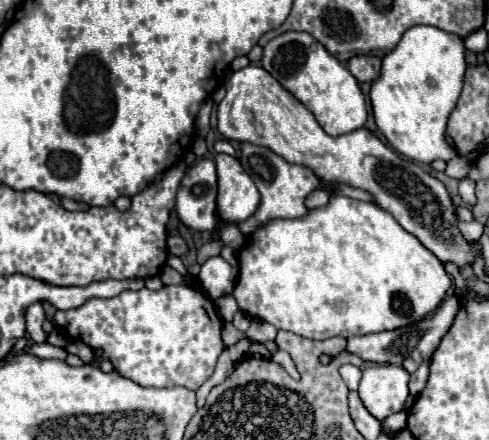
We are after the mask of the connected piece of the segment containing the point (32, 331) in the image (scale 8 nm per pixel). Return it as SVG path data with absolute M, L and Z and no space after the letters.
M34 303L26 309L26 329L28 329L28 337L34 343L46 343L46 333L42 331L42 323L44 323L44 309L40 303Z

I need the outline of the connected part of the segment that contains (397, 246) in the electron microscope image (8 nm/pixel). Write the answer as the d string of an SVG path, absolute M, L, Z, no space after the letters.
M330 195L328 205L308 211L304 217L298 217L298 219L272 219L272 221L260 225L250 235L248 243L240 249L238 267L240 267L240 275L238 275L238 283L232 291L232 297L236 299L238 307L244 313L248 313L254 319L266 321L266 323L274 325L276 329L284 329L284 331L296 333L296 335L306 337L306 339L316 339L316 341L336 337L336 335L338 337L354 337L354 335L368 335L368 333L378 333L378 331L404 327L408 323L414 323L414 321L424 319L426 315L434 313L436 307L442 303L446 291L452 287L452 281L450 281L448 273L442 267L442 261L434 253L430 253L412 233L404 231L400 227L400 223L388 211L380 209L378 205L356 201L356 199L342 197L342 195Z

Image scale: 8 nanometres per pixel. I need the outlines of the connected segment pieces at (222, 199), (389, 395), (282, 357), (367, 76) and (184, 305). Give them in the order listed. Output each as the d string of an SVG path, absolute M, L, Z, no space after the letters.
M216 155L214 163L218 173L216 215L224 225L238 225L254 215L260 203L260 193L234 157Z
M365 362L358 395L364 407L376 419L384 421L388 415L402 411L408 397L408 379L410 375L400 365Z
M276 350L272 353L271 359L284 368L284 370L294 379L300 379L300 374L298 373L296 366L291 359L290 355L283 350Z
M352 57L348 61L348 69L350 73L356 77L358 83L372 83L378 79L380 75L380 67L382 67L382 59L380 57Z
M166 285L158 291L142 287L140 291L122 291L112 299L88 299L84 305L68 311L56 311L52 319L70 339L86 343L90 349L100 349L102 359L114 365L114 371L142 387L186 387L198 389L216 367L224 343L220 337L222 319L216 305L190 285Z

